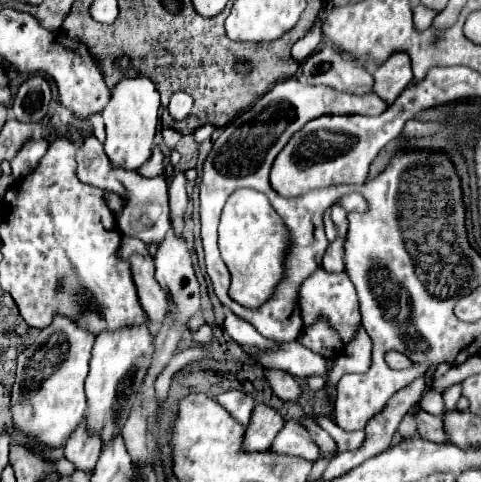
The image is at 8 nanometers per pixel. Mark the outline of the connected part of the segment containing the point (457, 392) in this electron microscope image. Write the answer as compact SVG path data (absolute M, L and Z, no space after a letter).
M461 383L450 386L444 393L444 405L447 410L456 408L458 399L461 397Z

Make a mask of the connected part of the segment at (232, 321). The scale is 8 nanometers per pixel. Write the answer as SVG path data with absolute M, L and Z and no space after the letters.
M226 309L224 324L224 331L238 343L246 343L246 345L254 345L260 349L270 349L274 345L274 341L262 337L250 323L240 319L231 311Z

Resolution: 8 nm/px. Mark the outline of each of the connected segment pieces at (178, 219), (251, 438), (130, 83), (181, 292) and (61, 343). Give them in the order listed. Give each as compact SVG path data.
M178 171L176 177L170 183L170 209L172 209L172 227L178 229L178 233L184 227L182 215L188 205L188 195L186 195L186 175L184 171Z
M256 405L254 421L246 427L246 449L266 451L272 447L274 437L284 427L284 417L268 405Z
M126 77L112 89L110 101L102 109L102 117L106 123L104 149L112 165L134 171L150 159L158 127L158 109L160 109L160 95L156 85L148 77L132 77L132 79Z
M170 229L158 247L154 263L156 263L156 281L168 293L170 303L168 303L168 315L166 315L166 319L158 331L158 337L156 337L154 365L150 367L144 385L154 385L158 373L168 365L172 353L176 351L178 343L182 341L186 325L188 325L186 321L190 321L194 315L200 313L200 285L198 285L198 279L196 279L196 273L192 267L192 259L190 259L190 251L186 247L184 237L178 235L174 229Z
M56 313L52 323L42 329L36 341L20 353L16 383L12 387L12 417L32 443L60 447L84 419L84 381L94 339L94 333L78 327L72 317Z

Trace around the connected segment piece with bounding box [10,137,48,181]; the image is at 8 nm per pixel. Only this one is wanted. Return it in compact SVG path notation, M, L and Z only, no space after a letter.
M38 137L38 139L28 139L22 149L16 153L16 157L10 161L12 165L12 177L18 181L18 177L26 177L26 173L30 173L30 169L34 169L34 165L38 165L42 153L46 153L48 149L48 139L46 137Z

